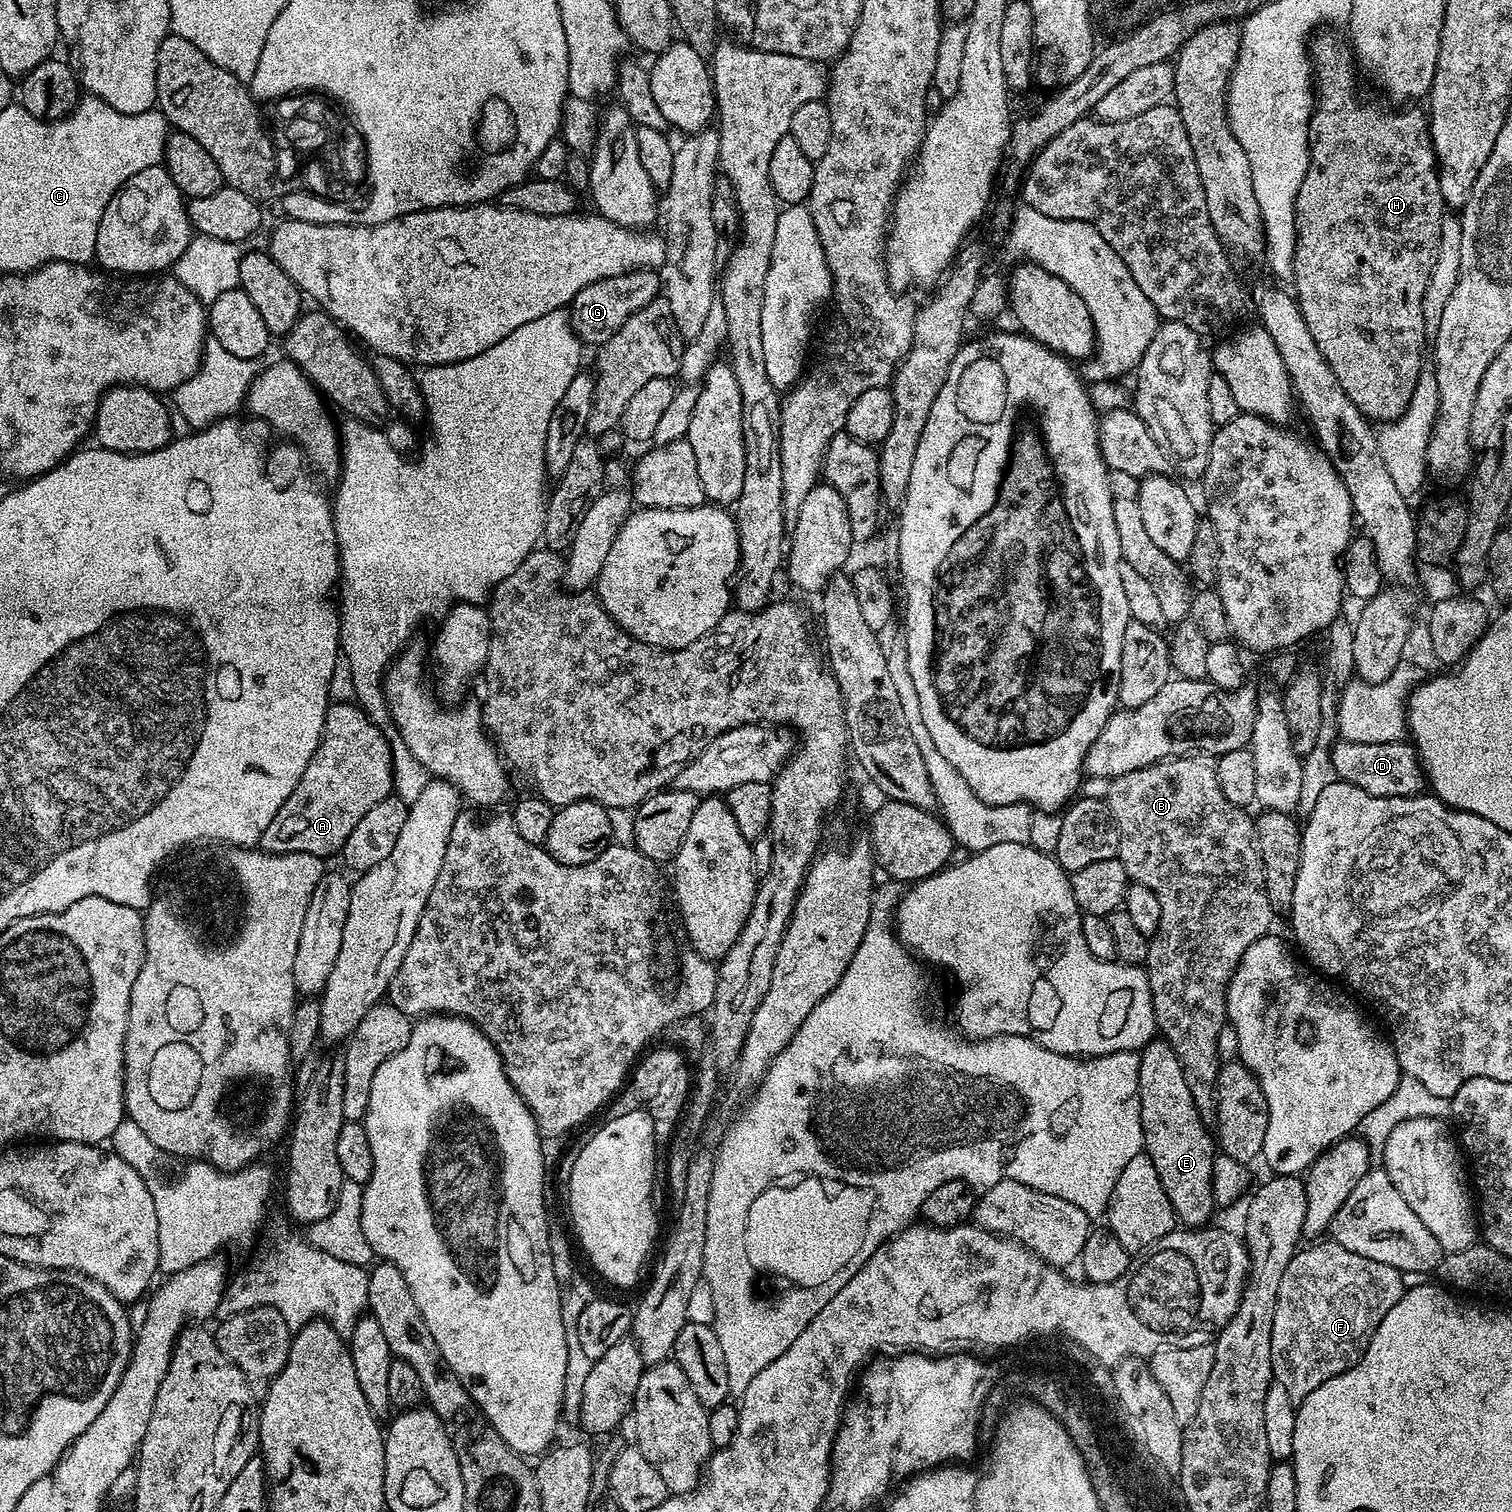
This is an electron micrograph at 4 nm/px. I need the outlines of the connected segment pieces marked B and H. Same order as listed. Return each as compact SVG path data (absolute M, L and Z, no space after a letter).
M1193 754L1190 756L1178 756L1171 760L1160 760L1157 764L1151 764L1138 770L1130 770L1130 774L1117 776L1107 785L1108 796L1106 803L1112 817L1116 820L1118 834L1120 835L1120 855L1118 859L1124 863L1128 871L1129 881L1150 886L1158 898L1158 907L1162 909L1162 922L1158 922L1158 930L1150 937L1148 942L1148 959L1146 971L1150 982L1150 998L1154 1002L1154 1018L1159 1035L1171 1046L1178 1062L1182 1062L1182 1074L1186 1074L1186 1087L1190 1089L1190 1098L1194 1098L1194 1106L1202 1114L1212 1114L1216 1110L1216 1079L1222 1063L1220 1057L1220 1035L1226 1032L1228 1019L1228 1007L1226 1006L1226 994L1230 986L1230 978L1242 962L1242 954L1258 942L1258 938L1269 935L1273 931L1272 919L1274 913L1270 906L1270 898L1266 898L1266 882L1264 881L1264 867L1260 850L1256 846L1256 826L1253 817L1243 808L1234 806L1226 794L1222 794L1222 786L1218 786L1218 770L1216 769L1217 757L1207 754Z
M1317 35L1310 44L1310 59L1314 69L1314 107L1310 126L1308 127L1308 169L1306 178L1302 178L1302 186L1296 195L1296 249L1294 250L1294 274L1291 283L1296 283L1294 299L1304 316L1306 326L1330 370L1342 382L1350 402L1358 406L1358 410L1369 421L1387 422L1397 420L1410 406L1410 398L1414 398L1414 390L1420 381L1420 373L1425 371L1424 364L1424 295L1430 282L1430 274L1434 270L1434 262L1438 258L1440 245L1440 227L1446 214L1446 205L1442 198L1440 173L1436 167L1436 151L1432 149L1432 133L1430 120L1416 109L1416 106L1400 106L1397 112L1371 104L1360 97L1356 89L1358 68L1354 63L1351 47L1347 39L1336 36Z

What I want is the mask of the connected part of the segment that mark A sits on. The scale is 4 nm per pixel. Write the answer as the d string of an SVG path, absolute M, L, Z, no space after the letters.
M333 703L324 719L324 736L314 750L298 786L282 802L282 810L274 814L274 822L266 826L260 836L259 847L274 854L305 852L321 858L328 858L331 852L339 853L346 838L362 822L362 818L373 806L378 806L387 796L393 795L392 787L392 751L382 729L370 722L368 715L355 703Z

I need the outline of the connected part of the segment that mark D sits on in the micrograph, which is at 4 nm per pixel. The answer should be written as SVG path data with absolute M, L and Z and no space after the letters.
M1338 739L1332 747L1337 777L1375 796L1419 796L1425 791L1426 777L1420 756L1411 743L1350 742Z

